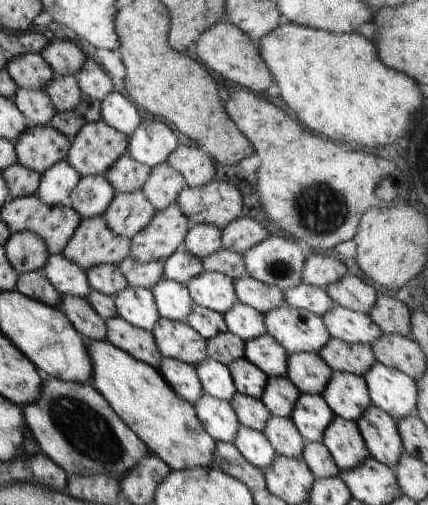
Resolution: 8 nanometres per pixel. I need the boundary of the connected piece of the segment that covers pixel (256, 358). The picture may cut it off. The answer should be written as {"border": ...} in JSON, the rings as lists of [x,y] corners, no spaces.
{"border":[[[268,333],[244,342],[244,359],[259,368],[268,378],[287,377],[289,354]]]}

